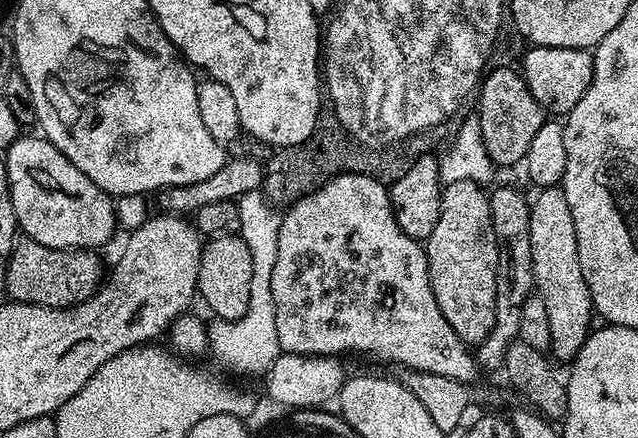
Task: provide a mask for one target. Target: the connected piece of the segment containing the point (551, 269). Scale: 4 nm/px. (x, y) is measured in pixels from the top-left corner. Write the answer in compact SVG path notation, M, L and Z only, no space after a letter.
M562 185L544 186L536 194L539 195L529 202L529 244L533 252L535 290L549 315L550 353L567 364L579 355L593 329L591 293L589 284L585 284L585 276L581 276L581 260L577 260L577 228L573 228L573 212L569 212L569 200L565 200Z

